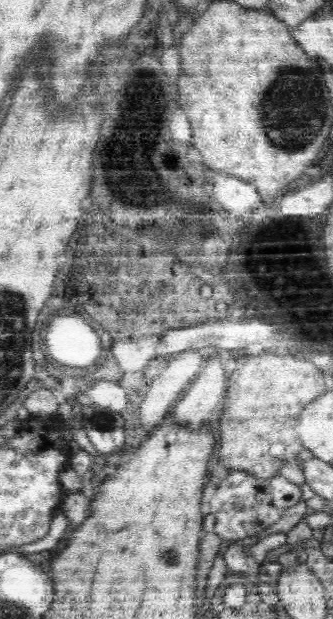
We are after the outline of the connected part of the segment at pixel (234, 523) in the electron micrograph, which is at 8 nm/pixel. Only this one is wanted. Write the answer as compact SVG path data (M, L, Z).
M232 470L217 489L209 504L209 512L215 517L214 531L224 541L240 540L256 535L259 529L274 525L286 509L294 507L302 500L300 486L280 474L268 479L260 479L246 472Z

